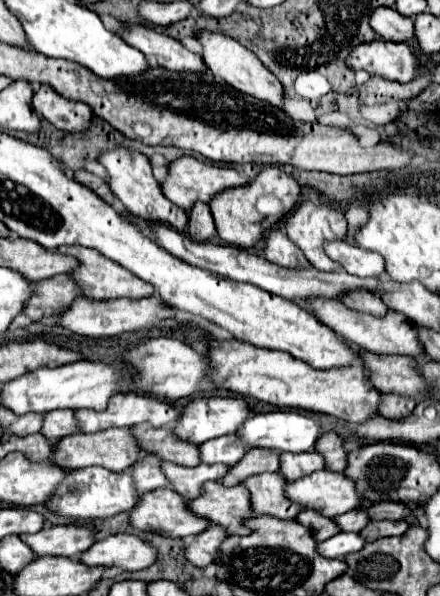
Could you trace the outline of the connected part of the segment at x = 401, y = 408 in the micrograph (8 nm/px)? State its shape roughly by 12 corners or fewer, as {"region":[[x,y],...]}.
{"region":[[399,394],[381,398],[385,418],[405,418],[413,408],[413,398]]}

